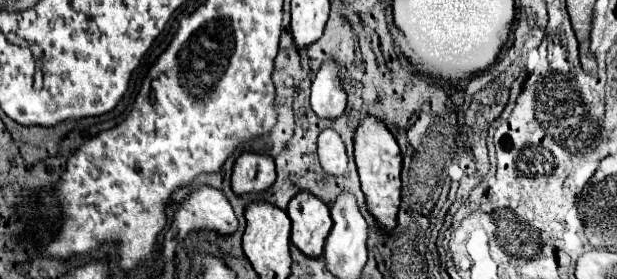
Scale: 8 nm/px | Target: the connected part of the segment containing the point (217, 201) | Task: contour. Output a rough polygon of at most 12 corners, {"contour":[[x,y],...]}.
{"contour":[[199,186],[179,206],[181,238],[211,230],[231,236],[239,222],[221,190]]}

